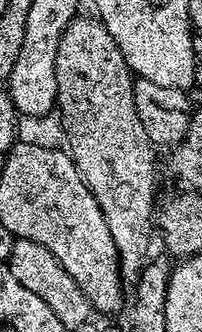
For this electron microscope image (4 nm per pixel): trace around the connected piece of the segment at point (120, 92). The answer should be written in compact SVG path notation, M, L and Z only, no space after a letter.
M77 17L73 19L72 24L64 30L60 38L60 44L56 50L56 107L58 115L60 111L60 119L64 122L64 135L68 138L66 150L71 155L73 161L76 162L76 167L80 170L80 176L86 181L86 185L94 193L94 197L98 201L98 205L102 209L102 213L106 217L106 225L110 225L110 237L114 237L114 245L120 254L120 269L123 278L128 281L135 280L140 274L140 268L146 262L148 251L148 230L153 230L154 227L154 204L156 199L156 151L157 148L150 141L150 137L146 137L146 129L142 129L142 121L138 121L138 109L134 105L134 93L132 92L132 84L134 76L128 70L126 61L122 57L122 53L118 49L118 45L114 41L114 37L110 37L110 33L105 29L104 24L99 18L91 17L92 19L83 19Z

